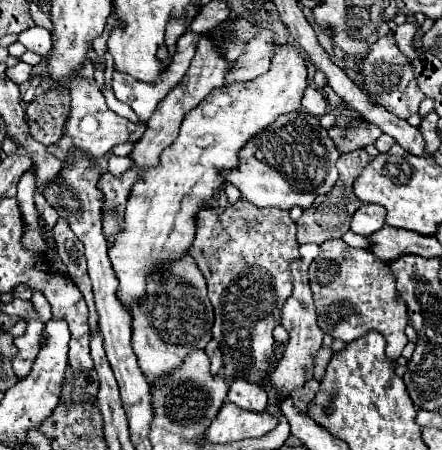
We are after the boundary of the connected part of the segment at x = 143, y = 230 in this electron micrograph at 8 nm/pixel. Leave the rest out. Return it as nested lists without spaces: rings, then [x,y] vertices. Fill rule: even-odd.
[[[275,42],[275,50],[271,56],[271,68],[251,82],[237,82],[233,86],[223,86],[213,90],[195,110],[191,110],[179,130],[177,140],[161,152],[159,166],[147,168],[139,182],[131,186],[131,194],[125,206],[125,228],[115,236],[113,246],[109,248],[109,260],[119,278],[119,300],[131,308],[135,300],[145,298],[145,282],[147,276],[157,270],[157,266],[165,260],[181,258],[187,254],[193,238],[195,238],[195,214],[201,210],[201,202],[211,200],[215,192],[221,190],[223,170],[237,166],[237,152],[243,148],[249,138],[275,122],[277,116],[289,114],[301,108],[301,98],[307,88],[307,68],[303,54],[289,42]]]

